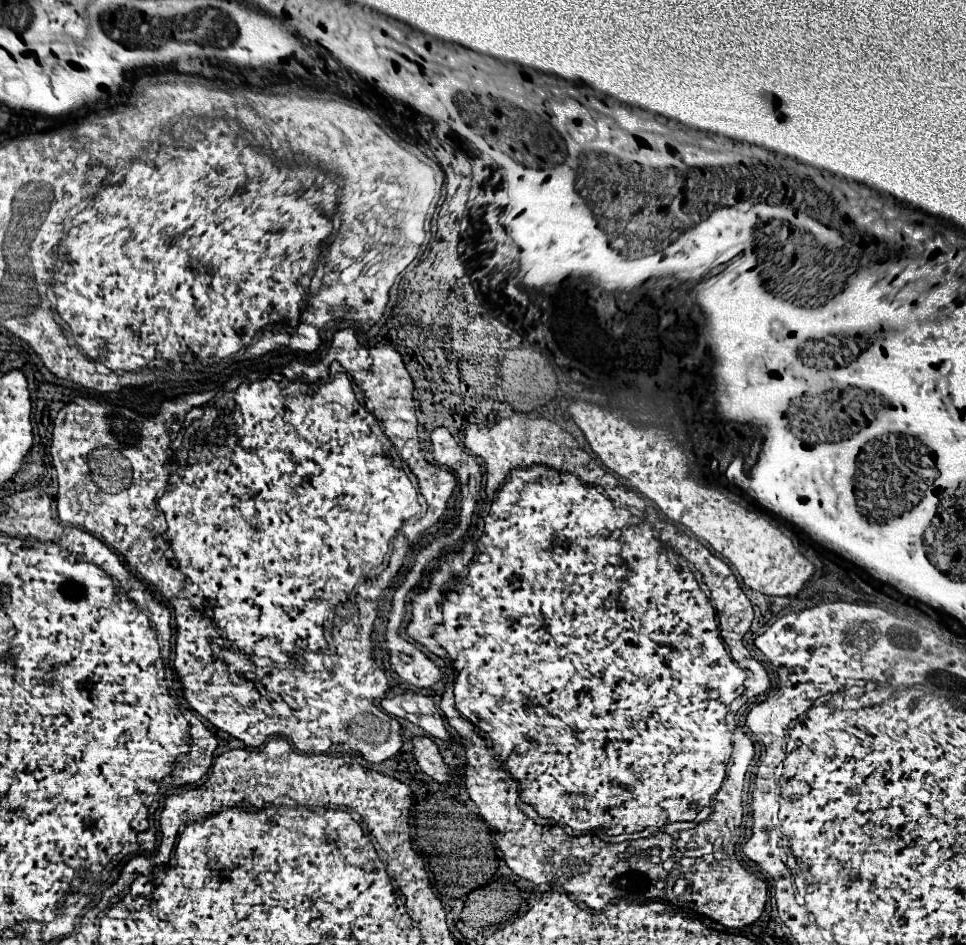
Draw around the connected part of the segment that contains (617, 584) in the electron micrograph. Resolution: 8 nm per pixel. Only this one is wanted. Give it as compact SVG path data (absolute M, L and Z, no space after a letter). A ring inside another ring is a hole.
M511 416L511 418L503 418L499 420L495 426L491 428L481 428L477 424L469 424L465 428L465 436L463 436L463 444L467 450L471 450L471 454L483 458L485 462L485 474L486 480L486 491L488 494L487 500L492 501L494 493L497 488L499 494L497 498L493 500L491 504L491 512L485 516L485 530L477 542L477 548L475 548L475 554L471 558L471 566L467 570L467 574L463 574L459 578L459 582L453 584L453 588L449 588L449 592L453 594L453 600L451 598L445 598L441 608L439 608L439 584L445 584L445 578L447 578L447 572L443 572L445 568L451 568L449 562L451 562L451 556L445 556L441 560L441 564L431 572L431 578L427 582L427 586L423 588L421 594L415 594L411 598L411 622L407 624L405 632L409 634L409 638L413 638L417 644L425 646L431 654L435 656L449 656L449 660L453 660L453 668L455 668L455 684L453 684L453 690L445 690L443 696L441 696L441 712L443 716L447 718L449 726L457 730L457 734L465 740L465 748L467 748L467 762L465 762L465 788L467 788L467 794L469 798L477 804L479 808L479 814L481 818L489 824L489 828L495 832L495 842L497 846L501 848L503 852L503 858L507 862L507 866L521 878L525 880L531 880L533 884L557 884L561 886L565 892L573 894L579 902L583 902L587 908L591 910L603 910L609 902L617 900L617 898L625 898L629 902L649 902L651 898L661 898L663 902L677 902L679 898L673 894L673 884L679 880L679 878L685 878L693 892L691 892L691 902L695 904L695 910L713 920L713 922L719 922L723 924L725 928L743 928L743 926L749 926L753 924L761 914L763 914L763 908L765 908L765 902L767 902L767 884L763 880L759 880L757 876L749 874L743 864L735 858L735 849L739 844L740 840L740 825L744 818L742 808L742 792L745 781L745 775L749 765L751 764L754 756L754 743L741 727L735 723L735 712L753 696L764 693L771 687L771 682L767 678L767 672L763 670L763 666L757 666L757 668L751 668L751 666L745 666L747 670L753 672L755 680L749 688L746 688L743 694L743 682L747 678L747 674L731 660L725 644L729 646L729 650L733 652L733 656L743 656L741 652L745 652L743 648L743 636L749 632L751 628L751 622L753 622L753 606L749 602L749 598L745 596L745 592L741 590L737 578L733 576L731 568L721 560L717 558L715 554L711 554L699 540L687 536L685 532L675 532L675 528L671 528L671 538L663 538L675 552L681 552L681 556L685 556L697 572L701 572L703 576L703 582L705 586L709 588L711 592L711 602L715 604L717 608L717 614L719 614L719 622L721 626L717 626L717 616L715 616L715 608L711 608L711 602L707 600L707 596L701 592L695 576L693 576L693 570L691 566L687 564L687 560L683 558L671 558L667 556L667 548L661 544L659 538L655 538L655 532L653 532L653 526L635 516L631 510L627 508L621 508L621 506L615 506L605 494L601 494L601 490L597 490L595 486L601 486L601 480L605 478L605 470L597 466L597 462L577 444L577 440L565 432L561 426L557 426L555 422L549 422L549 420L543 420L543 418L537 418L537 420L531 420L531 418L523 418L523 416ZM479 732L485 736L487 742L491 742L491 748L487 746L487 742L479 736ZM517 794L521 798L521 802L533 806L537 810L537 816L539 818L545 818L545 820L551 820L553 824L557 826L539 826L535 824L533 820L529 820L523 812L517 810ZM561 826L569 826L573 830L575 836L581 836L581 838L575 838L575 836L569 836L565 834L565 830Z

